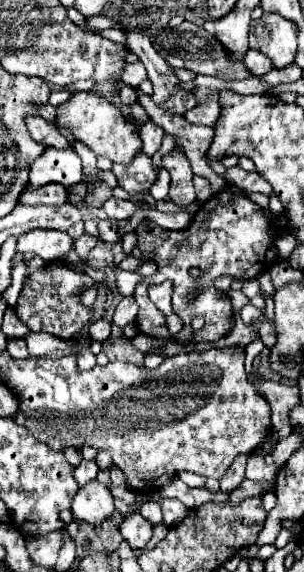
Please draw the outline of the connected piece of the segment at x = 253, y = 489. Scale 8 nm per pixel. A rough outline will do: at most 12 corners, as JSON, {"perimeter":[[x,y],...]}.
{"perimeter":[[245,479],[231,495],[229,505],[239,505],[249,495],[273,489],[271,483],[257,485]]}

